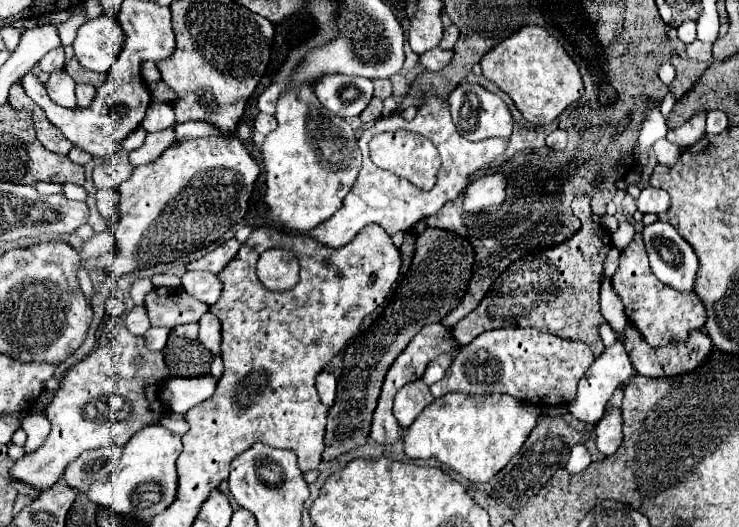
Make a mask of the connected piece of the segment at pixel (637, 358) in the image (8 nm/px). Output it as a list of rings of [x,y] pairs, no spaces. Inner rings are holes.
[[[627,322],[625,326],[625,348],[627,348],[627,354],[635,366],[635,370],[641,374],[641,376],[649,376],[649,378],[657,378],[657,376],[677,376],[677,374],[683,374],[683,372],[691,372],[691,368],[697,368],[705,358],[707,358],[707,352],[711,352],[713,348],[713,342],[707,334],[695,330],[687,336],[685,342],[677,342],[673,340],[671,344],[667,346],[659,346],[659,348],[653,348],[645,342],[645,338],[637,332],[637,328],[633,328],[633,324]]]

